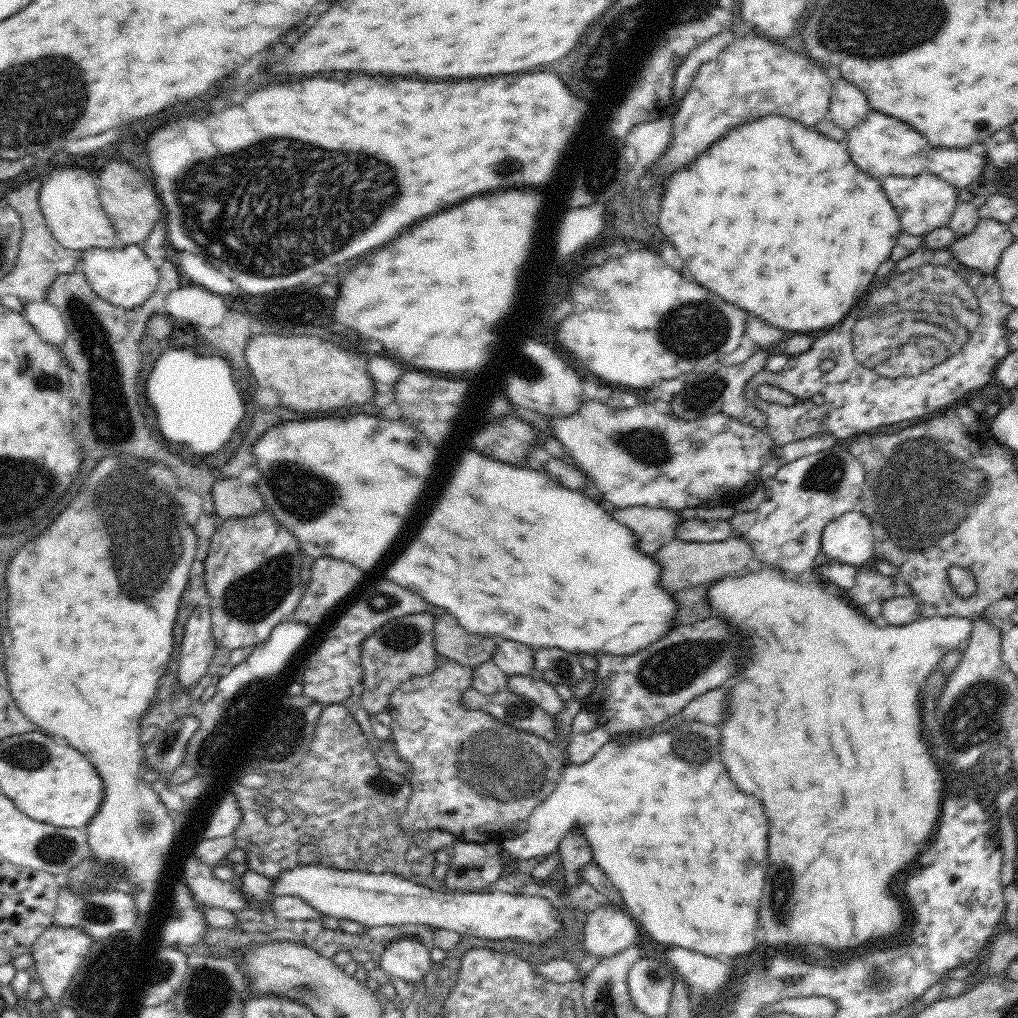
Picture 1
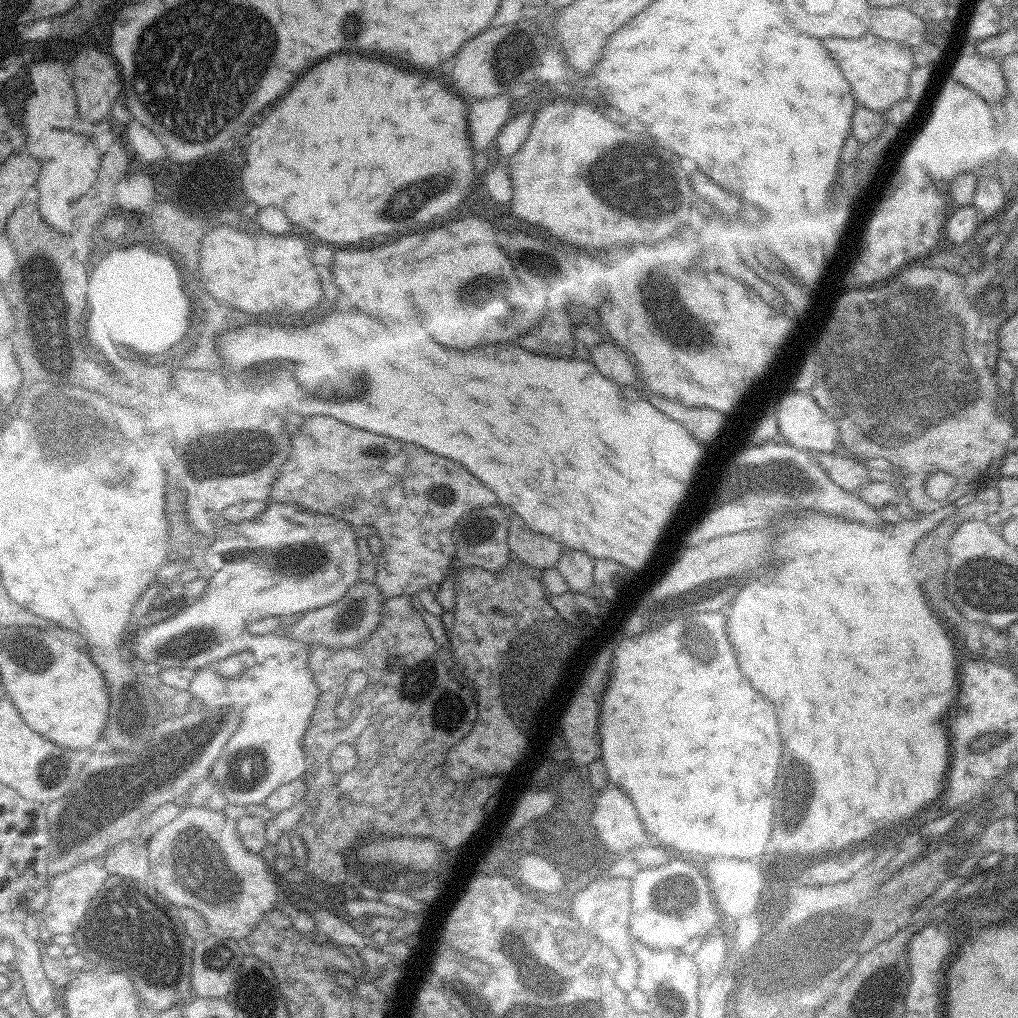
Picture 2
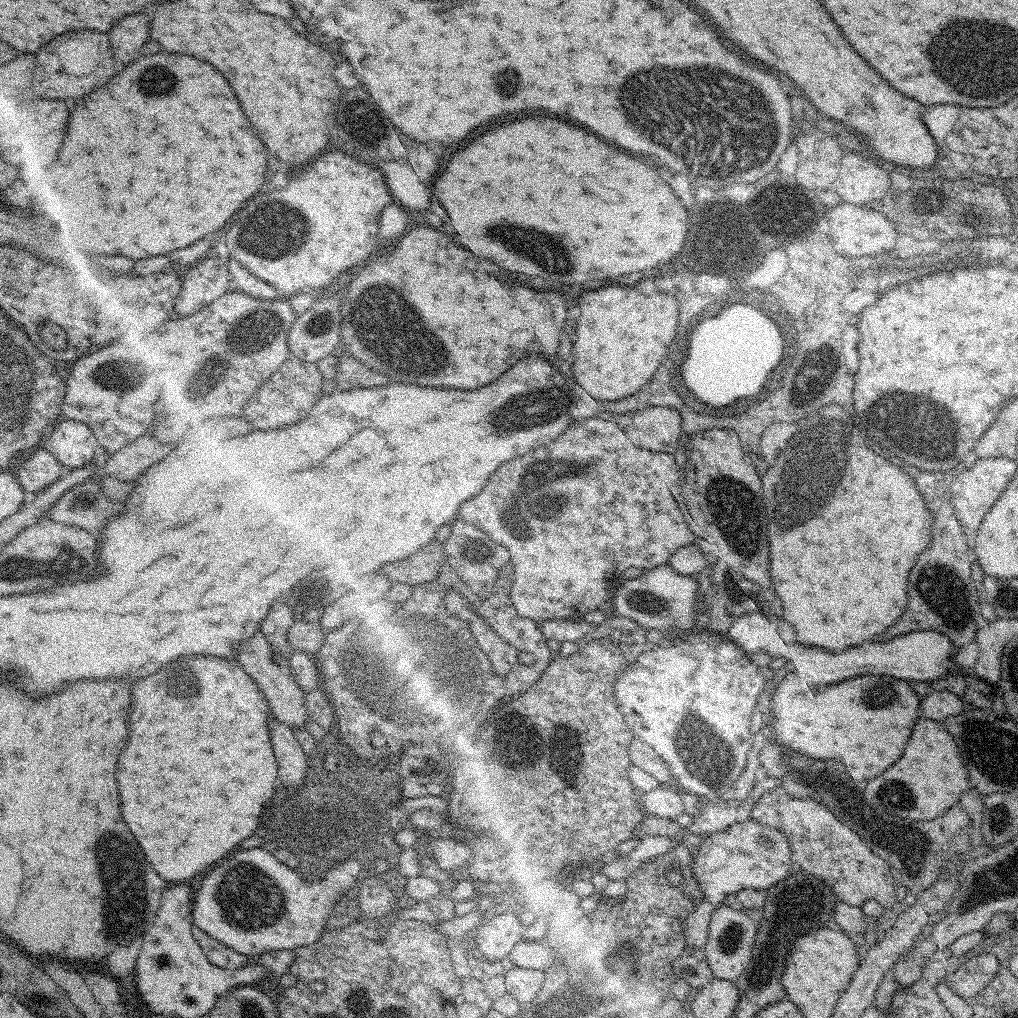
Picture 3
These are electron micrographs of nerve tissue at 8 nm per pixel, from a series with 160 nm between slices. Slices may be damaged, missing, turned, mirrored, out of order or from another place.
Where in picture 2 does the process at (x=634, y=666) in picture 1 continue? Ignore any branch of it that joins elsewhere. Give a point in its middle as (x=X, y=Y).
(x=735, y=493)

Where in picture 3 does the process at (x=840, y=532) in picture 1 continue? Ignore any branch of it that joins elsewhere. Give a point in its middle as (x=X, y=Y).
(x=72, y=444)

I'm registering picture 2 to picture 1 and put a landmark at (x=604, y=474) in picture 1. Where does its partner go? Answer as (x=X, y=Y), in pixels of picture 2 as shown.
(x=615, y=342)

